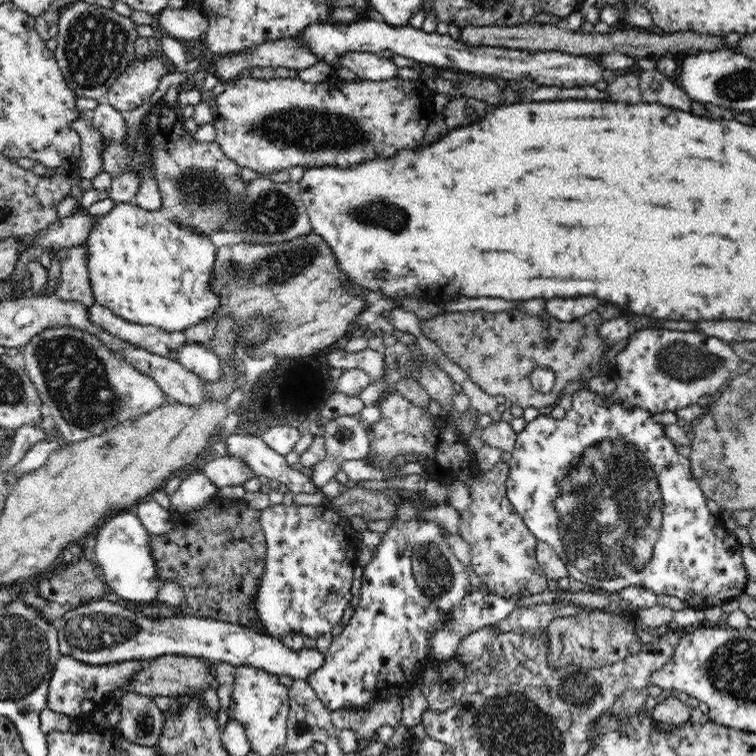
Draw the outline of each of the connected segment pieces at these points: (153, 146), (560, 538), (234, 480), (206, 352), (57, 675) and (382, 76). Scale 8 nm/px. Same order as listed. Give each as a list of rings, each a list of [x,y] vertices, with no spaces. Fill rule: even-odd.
[[[200,72],[195,77],[196,84],[191,89],[179,88],[177,108],[169,107],[163,102],[152,108],[142,120],[134,142],[128,143],[128,134],[124,142],[111,142],[107,138],[102,138],[102,159],[104,171],[110,173],[112,179],[116,178],[128,170],[127,166],[135,153],[135,148],[142,140],[141,180],[151,172],[160,187],[161,206],[164,205],[174,213],[176,223],[210,237],[214,232],[223,232],[223,226],[229,219],[229,206],[241,202],[248,183],[244,183],[239,177],[242,168],[232,162],[232,159],[226,158],[219,144],[215,141],[198,142],[193,139],[192,133],[184,130],[183,123],[186,119],[181,111],[188,105],[195,107],[202,101],[203,80],[206,74]],[[129,147],[132,151],[128,151]]]
[[[588,389],[576,390],[572,398],[572,408],[565,412],[566,415],[561,420],[543,412],[526,423],[524,430],[516,436],[512,457],[508,462],[508,480],[505,482],[507,497],[537,541],[548,544],[560,556],[566,564],[568,574],[572,575],[574,580],[588,584],[607,595],[629,587],[643,587],[654,592],[659,598],[661,595],[675,596],[682,599],[686,607],[700,610],[722,605],[736,596],[740,597],[749,582],[742,559],[743,546],[734,534],[725,528],[721,518],[713,515],[706,507],[706,497],[698,481],[692,476],[689,458],[676,451],[674,442],[664,435],[663,425],[652,421],[651,416],[654,414],[637,406],[624,407],[621,404],[608,403],[605,398]]]
[[[232,455],[217,456],[201,466],[201,471],[212,479],[218,488],[242,486],[246,480],[256,477],[256,473],[240,457]]]
[[[182,343],[177,349],[177,361],[197,374],[203,381],[217,381],[221,377],[221,362],[215,353],[200,343]]]
[[[61,656],[54,666],[48,684],[47,707],[58,714],[64,714],[71,718],[80,714],[92,714],[100,711],[112,697],[114,689],[124,690],[128,688],[132,676],[140,673],[145,666],[144,660],[126,660],[116,664],[102,664],[96,666],[80,662],[72,656]]]
[[[348,52],[338,60],[338,65],[352,71],[359,79],[380,81],[398,78],[398,66],[372,52]]]

